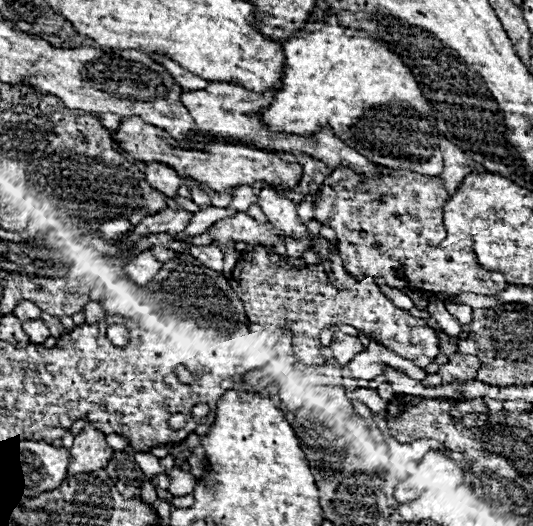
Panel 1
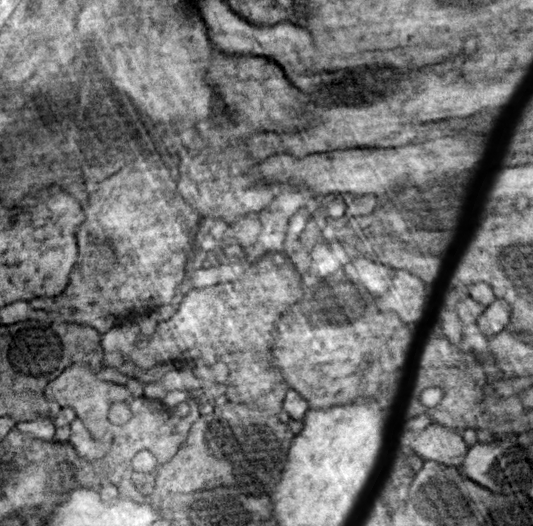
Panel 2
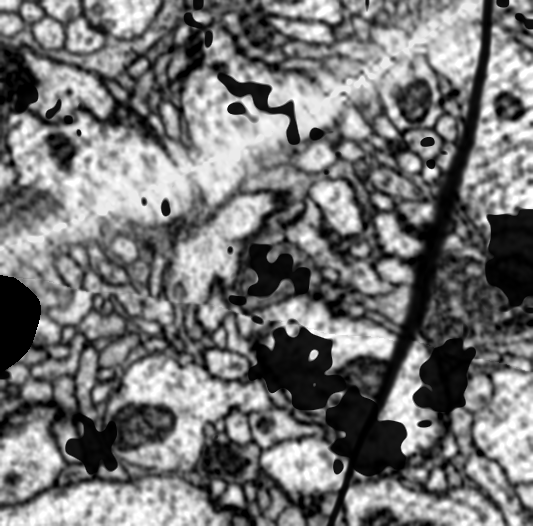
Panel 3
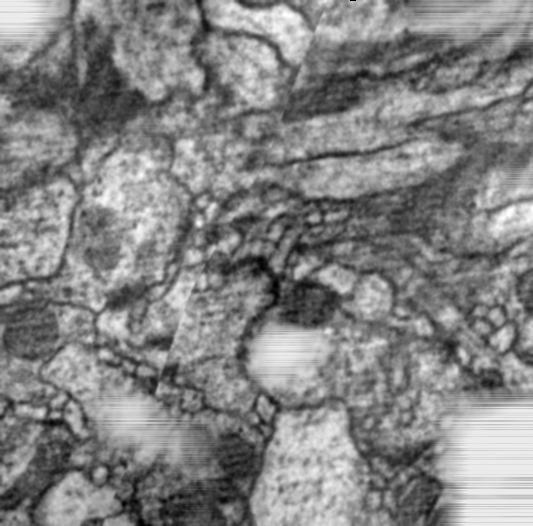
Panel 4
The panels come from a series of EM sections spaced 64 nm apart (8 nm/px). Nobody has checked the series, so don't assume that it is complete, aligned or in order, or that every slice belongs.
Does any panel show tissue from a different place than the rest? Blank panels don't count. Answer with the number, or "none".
3

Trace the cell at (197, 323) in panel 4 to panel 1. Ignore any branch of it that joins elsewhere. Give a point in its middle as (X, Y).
(283, 303)

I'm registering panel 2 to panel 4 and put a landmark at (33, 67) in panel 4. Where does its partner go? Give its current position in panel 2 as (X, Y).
(35, 84)

